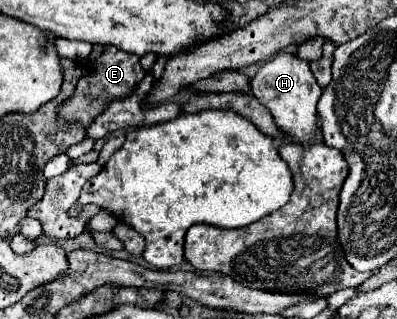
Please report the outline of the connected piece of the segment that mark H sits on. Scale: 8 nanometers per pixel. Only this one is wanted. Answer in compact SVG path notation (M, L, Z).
M278 54L274 60L266 62L258 74L252 78L254 96L270 110L278 130L288 134L294 144L308 146L316 140L318 134L318 112L316 104L322 96L322 88L316 84L316 78L306 60L300 60L296 54Z

